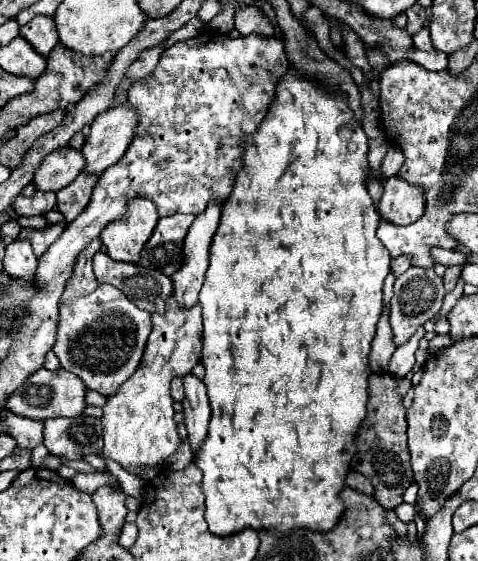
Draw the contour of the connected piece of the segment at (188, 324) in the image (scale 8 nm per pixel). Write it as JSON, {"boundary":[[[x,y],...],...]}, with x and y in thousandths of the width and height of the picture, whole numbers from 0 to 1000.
{"boundary":[[[364,526],[347,533],[343,558],[318,558],[318,594],[305,611],[297,647],[280,668],[247,693],[243,704],[226,708],[218,722],[218,815],[243,818],[264,840],[293,847],[305,836],[339,832],[343,818],[356,815],[372,793],[372,765],[364,750],[364,715],[356,704],[356,679],[364,672],[393,668],[418,643],[423,622],[423,547],[372,547]]]}

